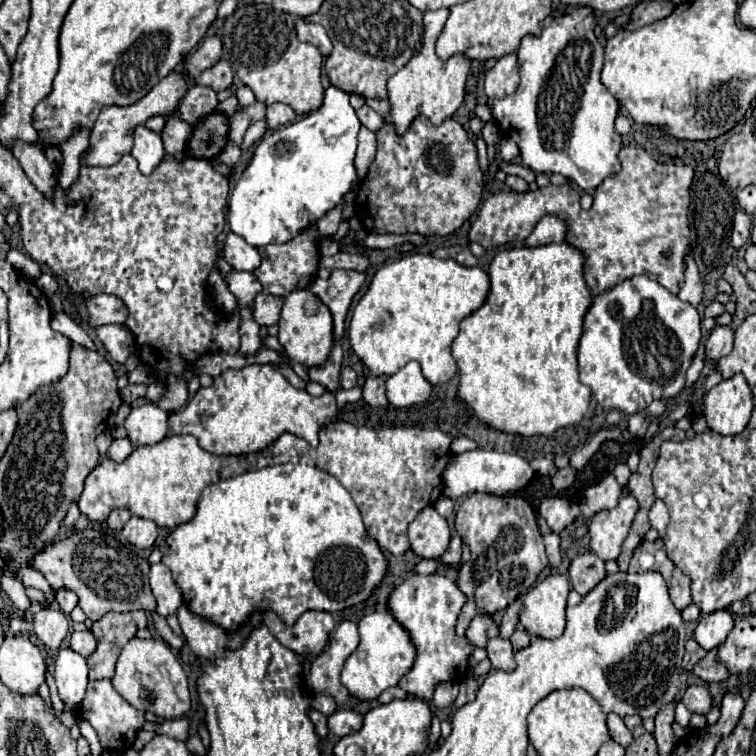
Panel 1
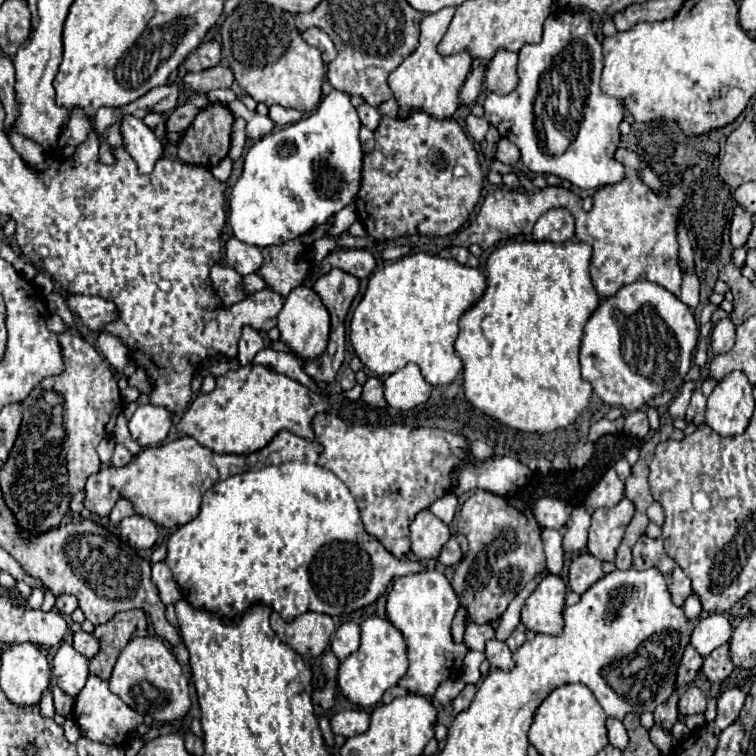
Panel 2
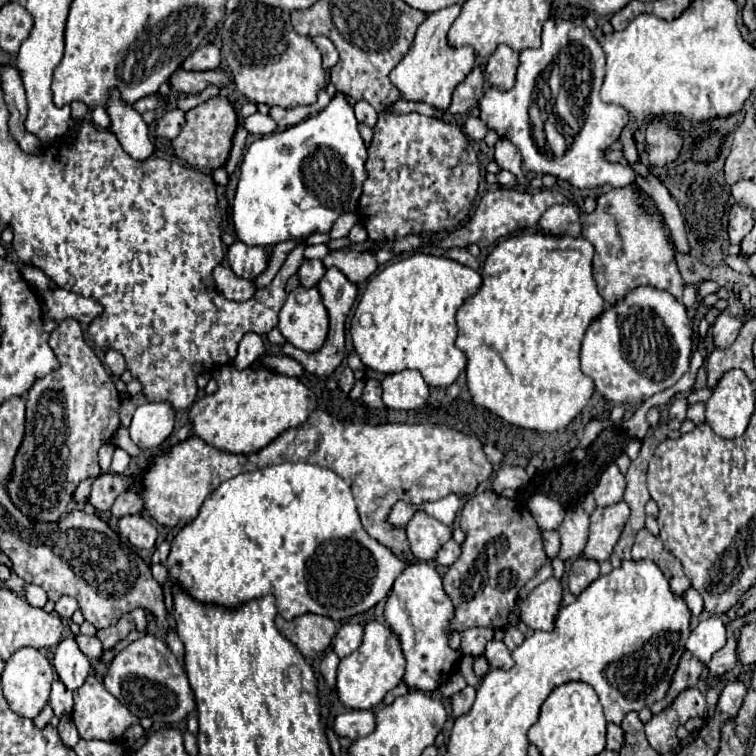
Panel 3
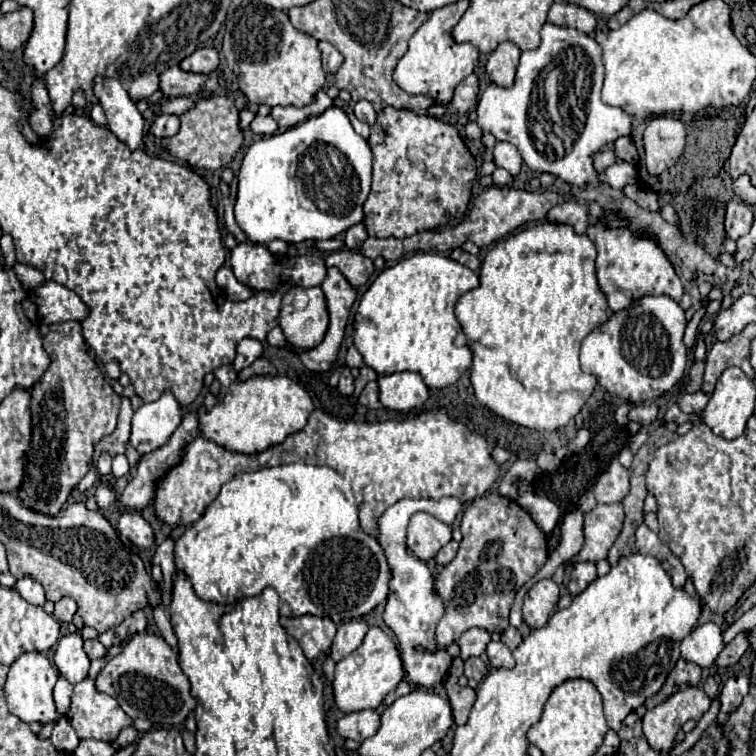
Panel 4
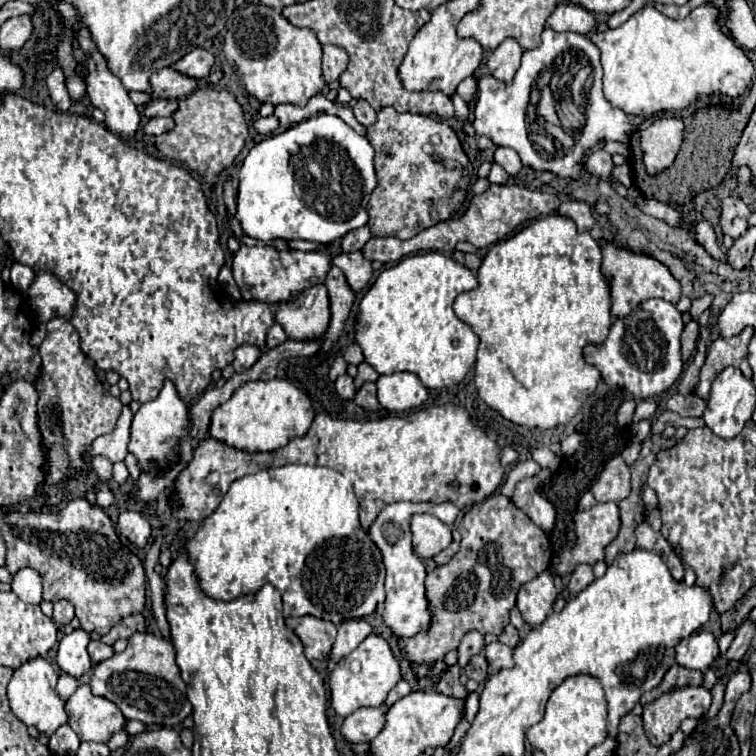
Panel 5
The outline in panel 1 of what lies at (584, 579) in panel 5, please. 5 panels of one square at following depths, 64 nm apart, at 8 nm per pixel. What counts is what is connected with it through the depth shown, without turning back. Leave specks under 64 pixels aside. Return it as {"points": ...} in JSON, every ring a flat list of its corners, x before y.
{"points":[[580,554,570,564,570,582,574,590,582,596,586,596,596,584,600,584,606,576,604,560,600,560,596,554]]}

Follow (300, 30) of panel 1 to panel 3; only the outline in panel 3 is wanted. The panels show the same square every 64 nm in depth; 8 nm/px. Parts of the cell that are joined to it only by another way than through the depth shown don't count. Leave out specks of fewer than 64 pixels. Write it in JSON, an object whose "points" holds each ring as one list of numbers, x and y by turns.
{"points":[[314,36,312,42,316,44,316,48,322,52,322,64,324,68,332,68,336,62,338,62,338,52,334,48,334,44,326,38,326,36]]}

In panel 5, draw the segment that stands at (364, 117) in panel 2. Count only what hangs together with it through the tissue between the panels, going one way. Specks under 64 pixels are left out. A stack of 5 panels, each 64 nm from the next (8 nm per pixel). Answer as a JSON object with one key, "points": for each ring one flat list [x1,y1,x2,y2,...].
{"points":[[366,100,354,102,354,104,352,104,352,112,354,112,356,120,358,120,360,124,364,124,364,126,370,126,370,124,376,122,376,112,374,112,374,108,372,108]]}

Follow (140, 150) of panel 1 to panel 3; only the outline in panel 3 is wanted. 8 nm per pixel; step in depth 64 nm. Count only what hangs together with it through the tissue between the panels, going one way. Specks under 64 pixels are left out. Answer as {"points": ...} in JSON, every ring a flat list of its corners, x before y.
{"points":[[118,90,112,92,112,98,108,102,108,114,112,118,112,130,124,152,128,152,134,160,148,160,154,156,156,148,150,140,148,124,130,104,124,104,120,100]]}

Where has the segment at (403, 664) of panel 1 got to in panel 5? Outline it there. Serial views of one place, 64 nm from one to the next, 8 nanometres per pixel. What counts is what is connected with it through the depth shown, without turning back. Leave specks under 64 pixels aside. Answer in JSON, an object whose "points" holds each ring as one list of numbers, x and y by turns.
{"points":[[370,634,354,652,350,652,344,660,336,664,330,674,330,692,332,692,332,708,340,716,348,716,362,706,382,706,388,692,402,678,400,664,392,654,390,644,378,636]]}

